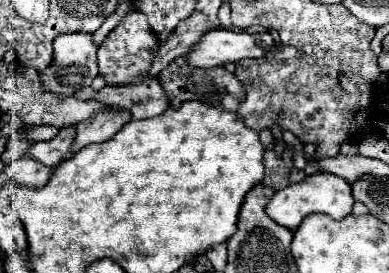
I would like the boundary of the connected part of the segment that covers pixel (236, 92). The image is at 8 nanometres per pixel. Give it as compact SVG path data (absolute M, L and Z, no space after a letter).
M184 57L174 59L160 75L158 75L160 85L164 87L170 107L176 107L184 101L200 101L200 103L208 103L208 105L220 105L226 111L236 111L238 103L244 99L244 89L242 83L236 79L234 73L226 71L224 67L212 67L212 69L196 69L190 67Z

